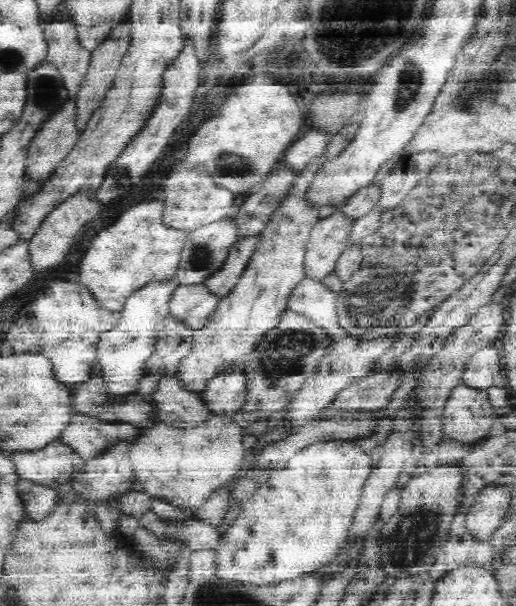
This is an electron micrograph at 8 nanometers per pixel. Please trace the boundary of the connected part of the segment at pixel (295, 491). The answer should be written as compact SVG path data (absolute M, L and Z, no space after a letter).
M326 440L298 450L288 460L286 468L274 470L252 498L242 505L233 524L225 527L222 545L217 549L222 577L249 583L269 583L294 578L328 562L348 535L360 490L373 469L371 454L362 450L358 440Z

